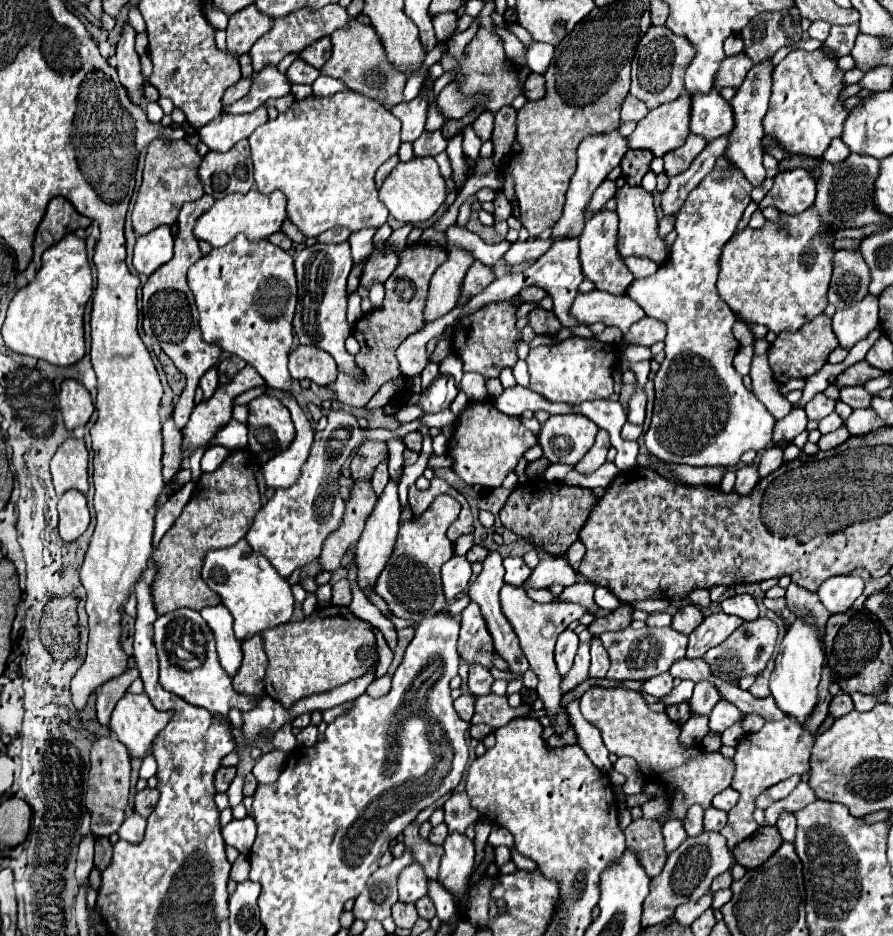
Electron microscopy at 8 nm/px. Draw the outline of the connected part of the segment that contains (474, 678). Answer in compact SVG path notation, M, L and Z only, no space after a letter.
M473 664L469 668L469 688L475 696L485 696L491 692L491 684L493 684L493 676L487 668L479 666L479 664Z

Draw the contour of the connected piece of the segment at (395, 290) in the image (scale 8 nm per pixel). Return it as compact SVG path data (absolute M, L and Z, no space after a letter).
M411 244L411 246L405 246L403 250L399 250L397 258L399 258L399 264L397 264L395 272L389 276L389 280L385 282L383 308L363 316L353 328L353 336L361 344L361 350L355 356L355 360L357 360L359 368L363 368L367 382L357 384L351 376L339 372L337 380L329 386L337 394L339 402L343 402L343 404L365 406L371 400L371 396L381 388L381 384L385 384L387 380L397 378L401 374L397 358L395 358L395 350L409 334L423 328L423 306L425 306L425 298L427 298L429 280L431 280L433 272L447 260L447 250L439 248L439 246L429 246L429 244Z

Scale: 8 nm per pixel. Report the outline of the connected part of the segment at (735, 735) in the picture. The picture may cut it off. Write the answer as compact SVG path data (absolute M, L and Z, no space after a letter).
M739 722L739 724L733 724L731 728L727 728L727 730L721 734L721 740L723 740L723 744L727 744L727 746L737 746L741 738L743 738L741 722Z

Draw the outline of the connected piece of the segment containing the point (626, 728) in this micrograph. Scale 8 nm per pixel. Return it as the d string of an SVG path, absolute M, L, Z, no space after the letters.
M591 688L583 694L581 698L581 714L585 716L585 720L589 720L593 726L597 726L603 734L603 742L607 746L607 750L611 754L617 756L631 756L641 772L653 780L659 782L661 786L665 786L671 794L671 802L665 814L661 814L657 818L659 824L665 824L665 820L685 820L685 812L693 806L693 804L701 804L703 810L707 810L711 806L711 800L715 794L719 794L721 790L725 790L731 780L733 780L733 758L725 758L721 752L707 752L701 746L685 746L679 742L679 732L681 732L681 724L673 722L665 712L651 712L647 702L643 700L643 696L635 690L625 690L625 688Z

